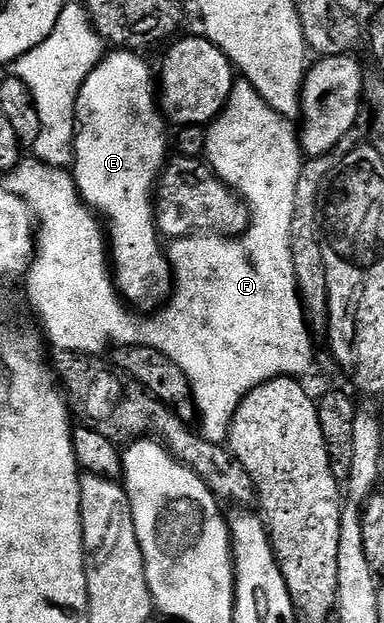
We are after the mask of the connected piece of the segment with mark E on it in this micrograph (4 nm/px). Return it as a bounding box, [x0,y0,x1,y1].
[71,50,173,308]

